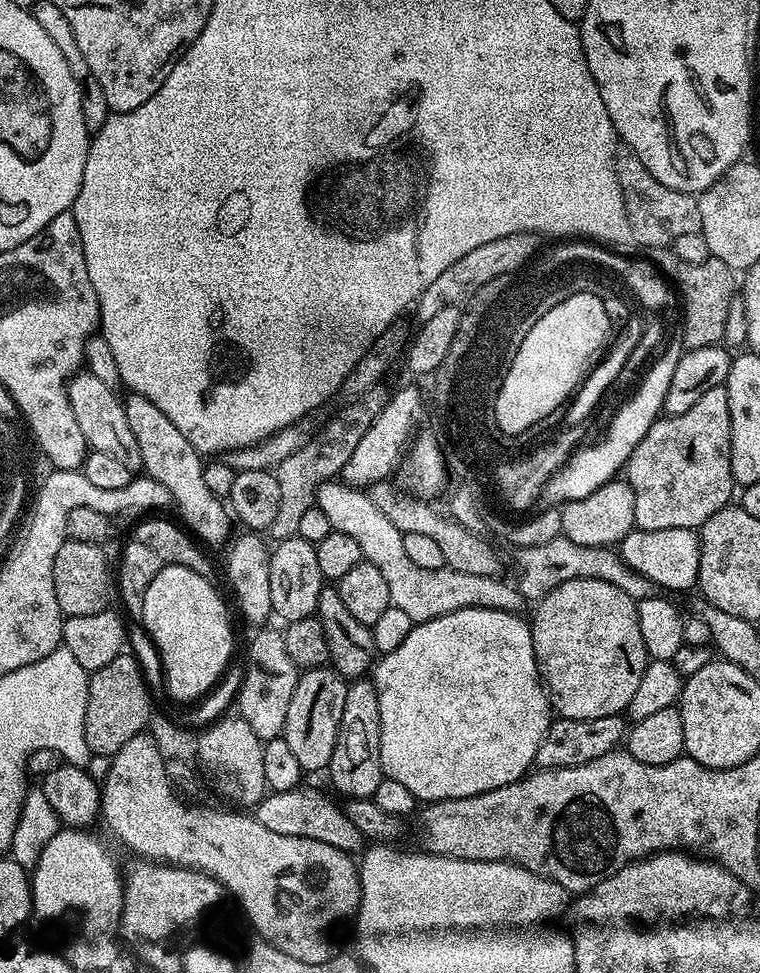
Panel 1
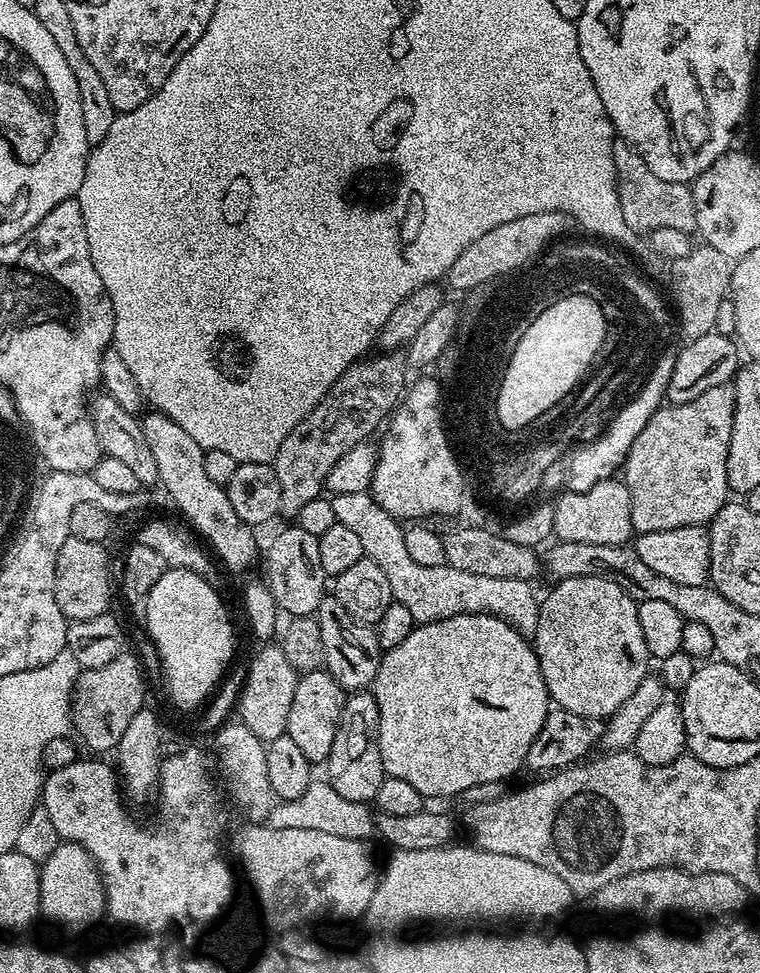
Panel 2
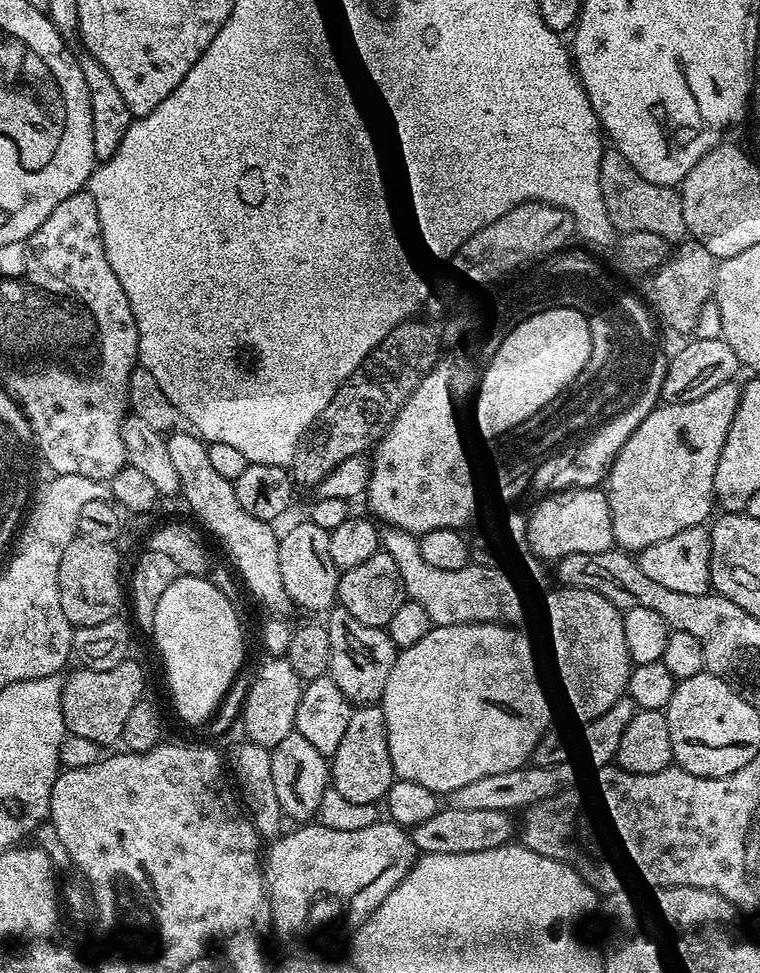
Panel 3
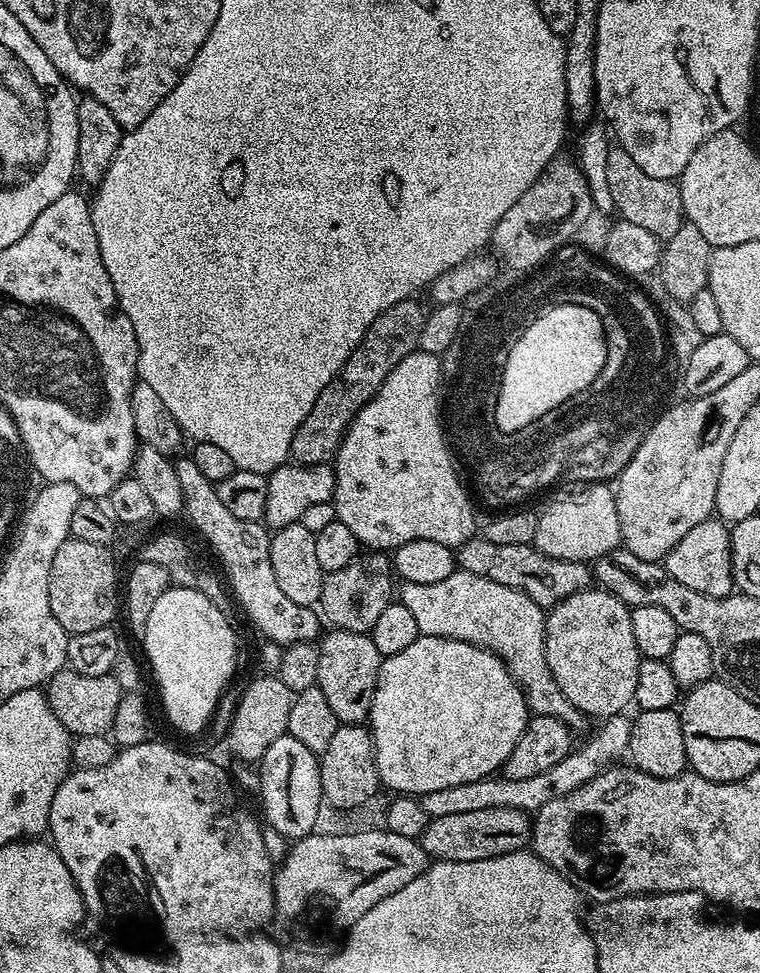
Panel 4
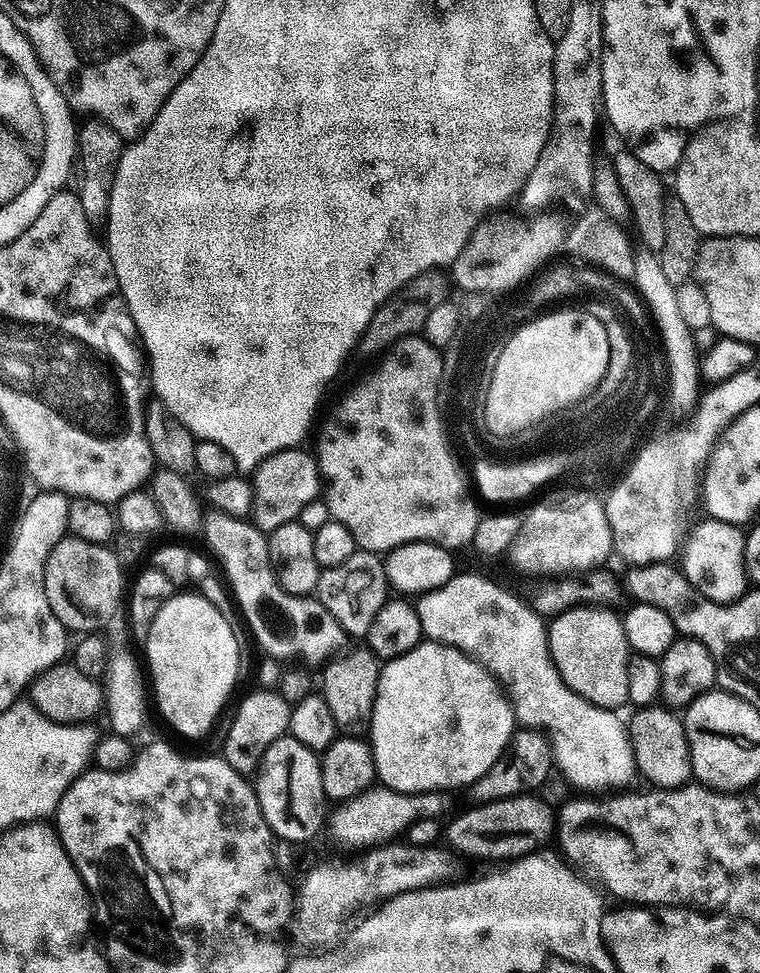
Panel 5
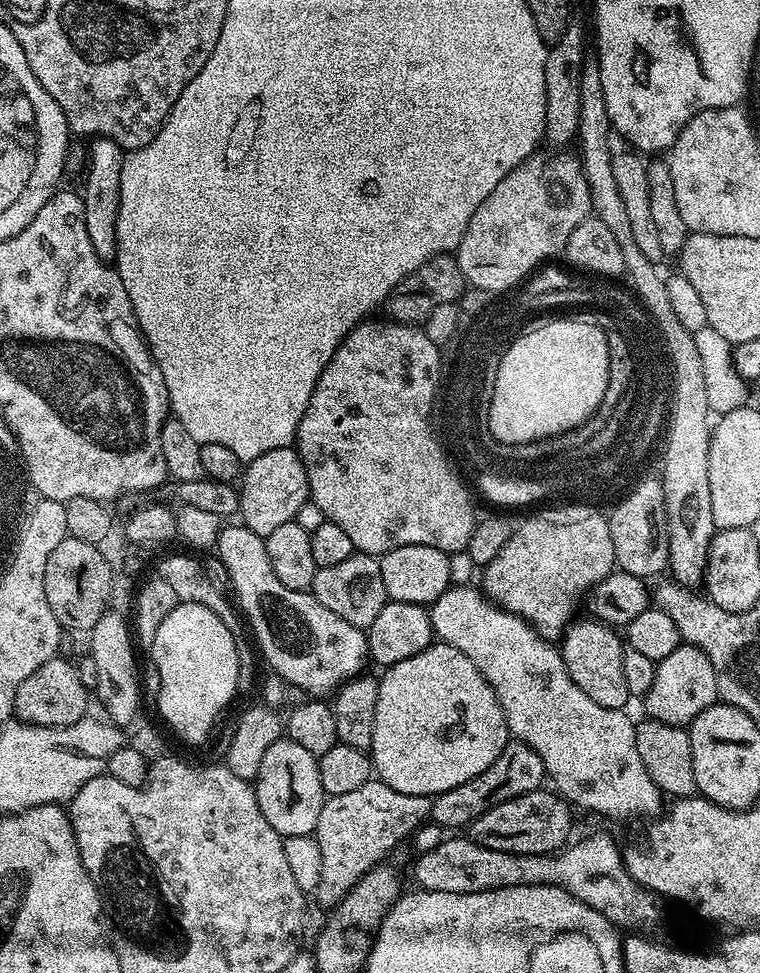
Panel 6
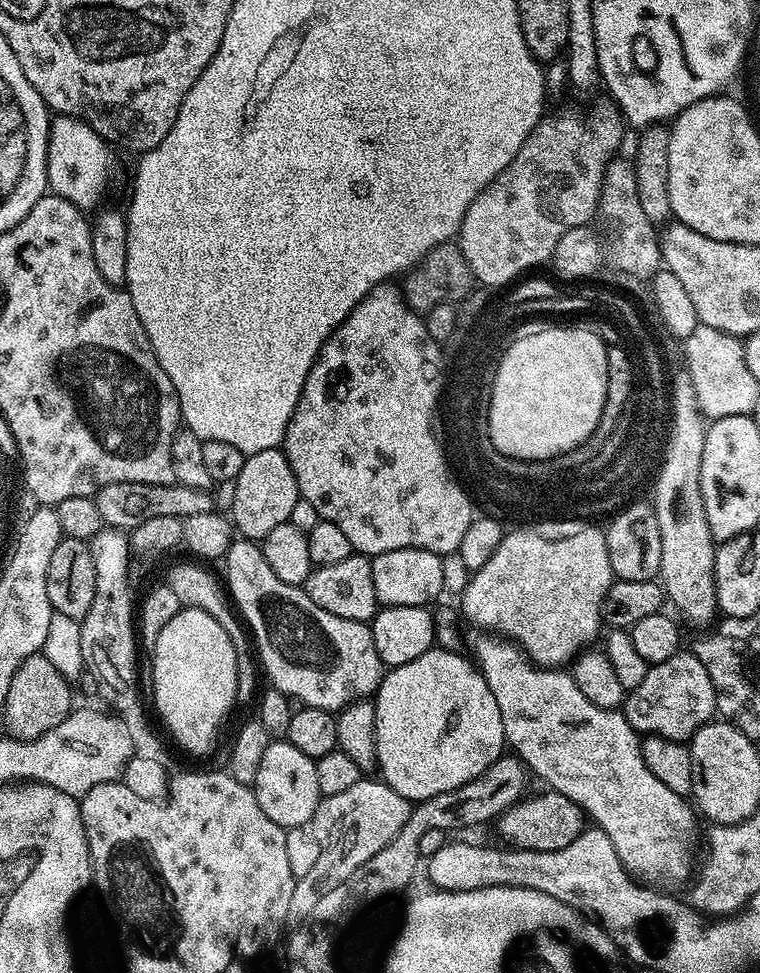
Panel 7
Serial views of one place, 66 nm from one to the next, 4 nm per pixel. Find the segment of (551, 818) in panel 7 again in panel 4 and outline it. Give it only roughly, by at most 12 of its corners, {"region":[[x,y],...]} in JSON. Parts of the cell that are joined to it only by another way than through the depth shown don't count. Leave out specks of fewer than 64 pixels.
{"region":[[506,806],[431,817],[433,861],[478,862],[527,849],[533,817]]}

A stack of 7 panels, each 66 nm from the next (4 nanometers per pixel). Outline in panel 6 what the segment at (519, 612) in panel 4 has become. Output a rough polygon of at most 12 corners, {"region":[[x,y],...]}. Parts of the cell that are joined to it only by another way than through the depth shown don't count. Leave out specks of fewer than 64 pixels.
{"region":[[479,587],[430,605],[569,805],[655,817],[627,711]]}

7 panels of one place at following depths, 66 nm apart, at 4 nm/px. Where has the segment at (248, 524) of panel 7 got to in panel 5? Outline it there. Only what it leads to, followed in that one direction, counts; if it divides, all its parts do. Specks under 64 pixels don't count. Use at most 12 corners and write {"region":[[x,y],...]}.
{"region":[[303,447],[251,473],[250,520],[261,532],[299,520],[321,499],[320,467]]}

